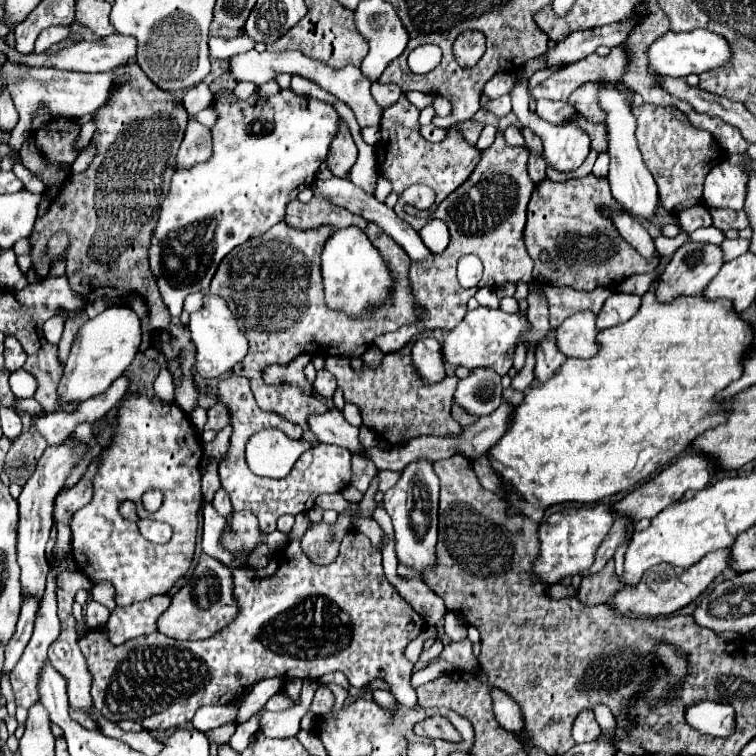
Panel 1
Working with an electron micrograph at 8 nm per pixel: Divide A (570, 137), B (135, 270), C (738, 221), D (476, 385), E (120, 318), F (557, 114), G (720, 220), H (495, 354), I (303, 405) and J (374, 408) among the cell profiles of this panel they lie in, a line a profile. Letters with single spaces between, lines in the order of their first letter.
A
B
C G
D
E
F
H
I
J

